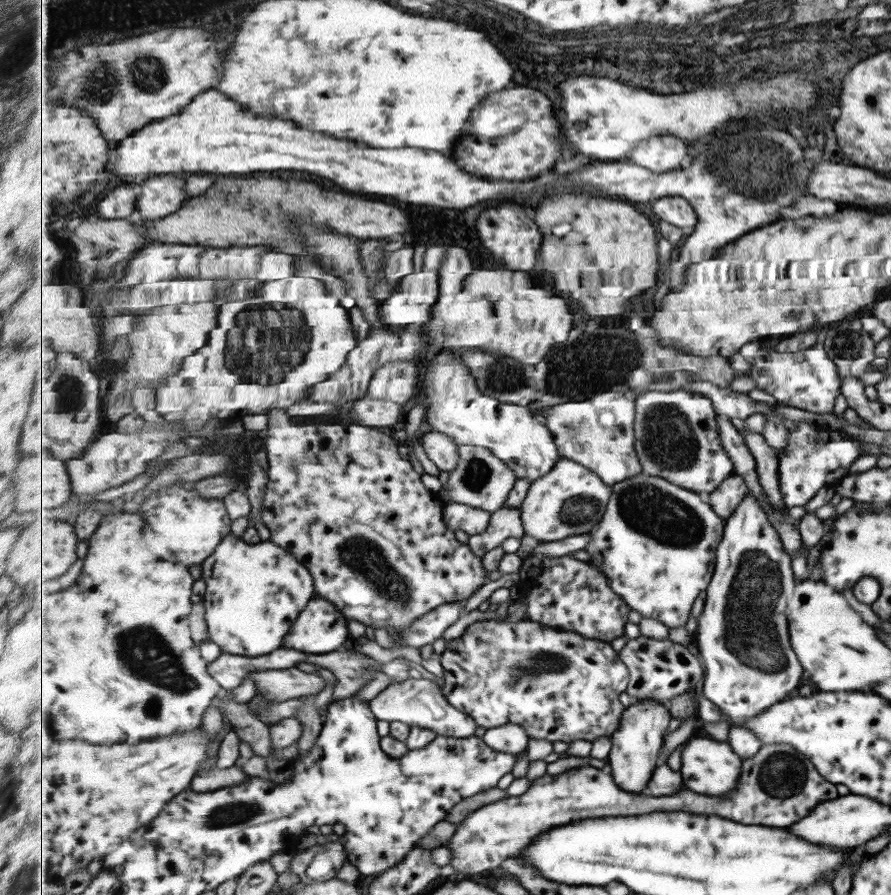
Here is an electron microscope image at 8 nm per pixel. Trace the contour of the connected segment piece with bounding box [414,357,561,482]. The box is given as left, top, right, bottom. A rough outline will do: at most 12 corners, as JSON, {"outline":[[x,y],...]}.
{"outline":[[459,357],[428,368],[414,404],[433,431],[489,448],[519,479],[561,459],[529,407],[479,391]]}

